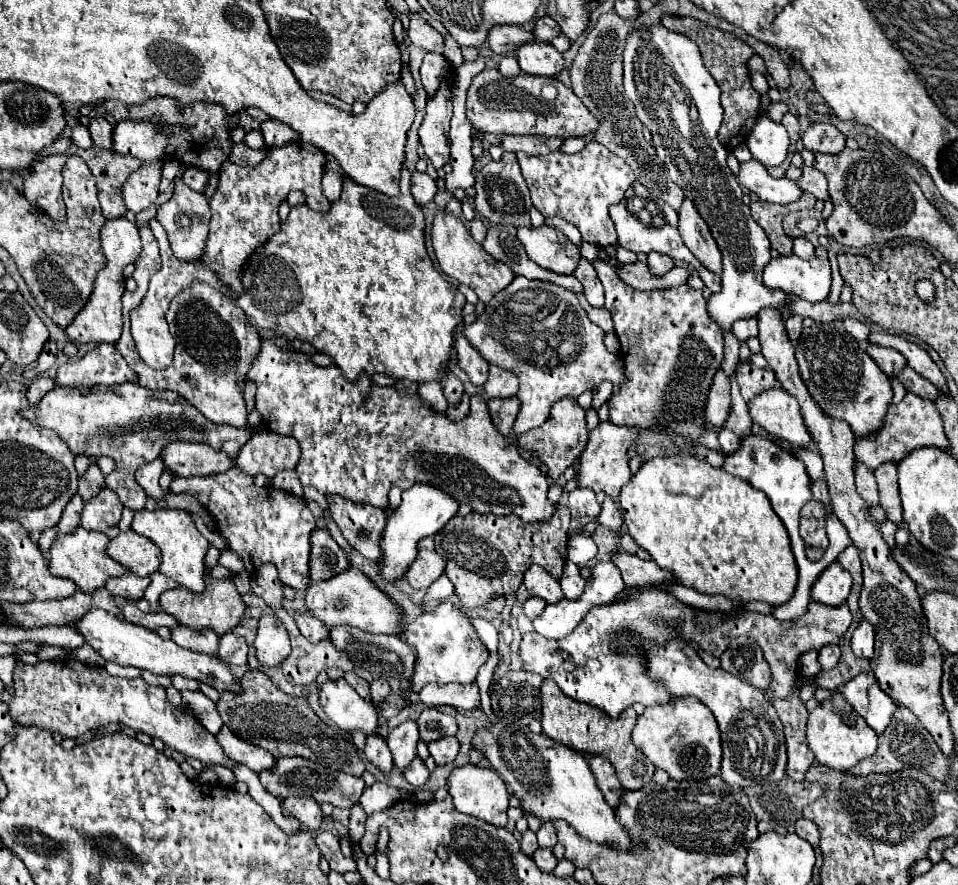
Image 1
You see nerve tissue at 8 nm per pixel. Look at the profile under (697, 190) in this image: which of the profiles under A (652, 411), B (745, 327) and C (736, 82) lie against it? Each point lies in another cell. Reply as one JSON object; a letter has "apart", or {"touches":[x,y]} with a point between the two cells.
{"A":{"touches":[712,317]},"B":{"touches":[739,320]},"C":{"touches":[710,75]}}

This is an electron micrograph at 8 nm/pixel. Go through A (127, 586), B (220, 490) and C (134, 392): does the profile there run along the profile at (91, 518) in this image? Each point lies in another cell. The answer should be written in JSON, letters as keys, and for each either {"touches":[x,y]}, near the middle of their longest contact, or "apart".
{"A":"apart","B":"apart","C":{"touches":[120,500]}}

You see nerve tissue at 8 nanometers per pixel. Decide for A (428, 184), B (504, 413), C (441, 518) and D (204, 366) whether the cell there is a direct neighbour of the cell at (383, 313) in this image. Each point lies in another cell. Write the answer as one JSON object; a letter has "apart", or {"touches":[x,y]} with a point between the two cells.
{"A":{"touches":[414,200]},"B":"apart","C":"apart","D":{"touches":[243,311]}}

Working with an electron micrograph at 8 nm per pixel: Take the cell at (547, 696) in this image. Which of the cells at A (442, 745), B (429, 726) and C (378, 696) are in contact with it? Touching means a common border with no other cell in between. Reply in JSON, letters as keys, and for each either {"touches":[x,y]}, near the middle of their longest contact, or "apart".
{"A":"apart","B":"apart","C":"apart"}

